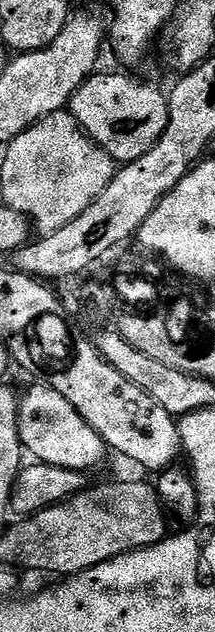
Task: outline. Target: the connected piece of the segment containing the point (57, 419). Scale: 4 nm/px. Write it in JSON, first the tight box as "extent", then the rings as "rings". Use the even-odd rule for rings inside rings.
{"extent":[18,382,108,473],"rings":[[[34,382],[21,397],[18,405],[18,433],[22,439],[22,447],[30,452],[39,464],[51,464],[68,470],[89,473],[105,456],[108,456],[106,443],[76,414],[72,402],[64,398],[55,388],[45,382]]]}

